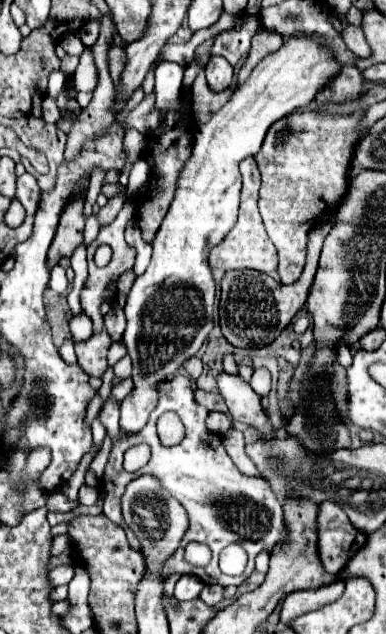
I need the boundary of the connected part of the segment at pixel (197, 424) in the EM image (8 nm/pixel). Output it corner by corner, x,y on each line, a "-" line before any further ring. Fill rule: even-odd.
175,375
173,379
163,381
159,385
159,405
151,413
149,425
137,435
121,435
121,431
119,431
119,405
113,399
109,399
107,405
101,411
101,421
103,421
107,433
111,435
111,441
113,441
109,463
105,467
105,475
103,475
103,481
101,481
101,489
107,493
103,513
113,523
121,525
127,531
131,547
139,551
141,541
133,535
133,531
123,523
123,517
121,517
121,495
123,495
127,483
131,483
139,475
143,475
143,473
155,475
161,481
161,485
187,509
187,515
189,515
189,529
187,529
179,549
175,551
175,555
169,561
165,561
163,575
169,577
171,573
179,571
179,573
197,575
207,585
215,585
215,583
223,585
223,587
241,585
253,573
255,557
261,551
271,553
275,545
285,541
283,507
281,507
281,501
273,495
273,489
265,479
245,477
243,473
239,473
235,463
225,453
219,435
207,431
207,427
205,427
207,415
209,415
209,411
205,407
201,407
193,397
189,377
183,377
183,375
-
165,411
175,411
181,417
183,425
185,425
185,439
179,445
173,445
173,447
163,447
159,443
157,429
155,429
155,423
157,423
159,415
163,415
-
139,443
147,443
151,447
151,463
147,463
145,467
141,467
135,473
129,473
129,471
123,469
123,455
125,455
127,449
131,449
133,445
139,445
-
191,541
203,543
211,549
213,557
211,557
207,567
193,567
185,561
185,547
-
231,543
243,545
245,551
249,553
249,563
247,563
247,569
241,577
227,577
217,567
217,559
219,559
221,549
225,549

